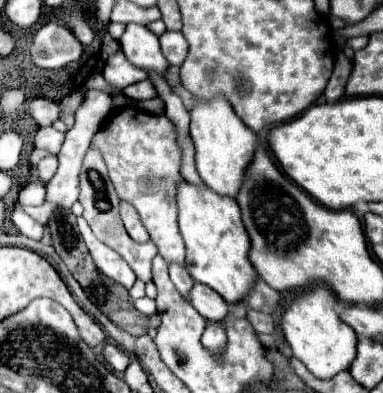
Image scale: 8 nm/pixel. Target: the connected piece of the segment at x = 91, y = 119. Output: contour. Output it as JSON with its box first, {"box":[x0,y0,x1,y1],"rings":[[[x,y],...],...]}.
{"box":[30,91,110,225],"rings":[[[88,91],[76,111],[76,121],[72,125],[72,129],[66,133],[66,139],[62,143],[62,149],[58,153],[58,171],[56,175],[46,183],[46,199],[40,207],[32,207],[30,209],[30,215],[42,223],[42,225],[48,225],[50,217],[60,211],[60,209],[70,209],[76,199],[78,199],[78,173],[80,173],[80,165],[82,165],[82,157],[94,137],[94,133],[102,127],[102,121],[106,119],[106,115],[110,113],[110,97],[102,91]]]}

